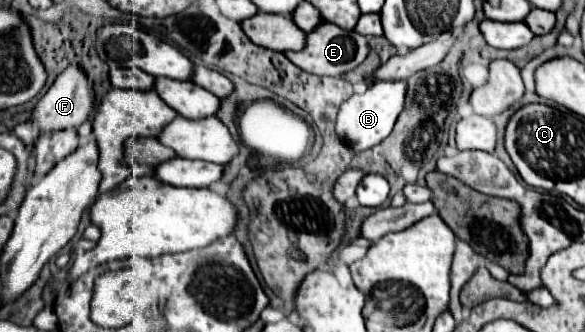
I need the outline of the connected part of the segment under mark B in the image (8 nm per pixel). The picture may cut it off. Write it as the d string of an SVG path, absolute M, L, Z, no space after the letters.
M376 81L376 83L372 83L366 89L366 93L360 93L360 95L356 93L340 105L340 111L336 117L336 135L356 153L382 143L390 135L390 131L402 111L404 97L406 97L406 81Z

